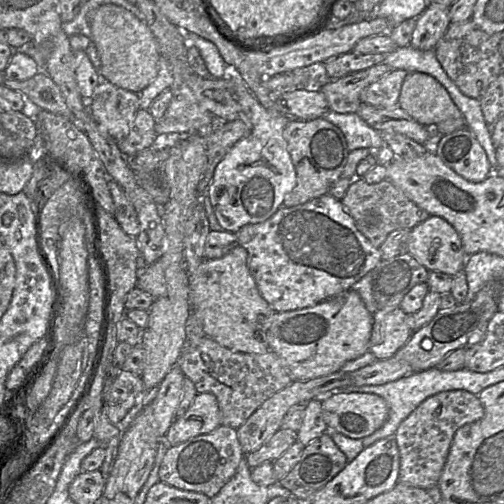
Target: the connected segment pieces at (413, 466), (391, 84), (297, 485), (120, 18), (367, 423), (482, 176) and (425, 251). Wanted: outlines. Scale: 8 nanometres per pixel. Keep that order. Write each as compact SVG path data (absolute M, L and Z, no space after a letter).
M465 390L444 391L424 400L395 433L399 450L399 482L428 490L438 485L455 432L484 416L479 397Z
M392 69L384 77L362 90L361 103L387 109L398 107L400 90L407 75L408 72L405 70Z
M326 432L307 444L290 473L279 481L302 503L310 498L347 465L346 455Z
M105 4L90 14L89 23L90 39L94 42L100 56L101 76L119 87L136 93L140 93L156 78L160 53L145 20L140 20L121 6Z
M338 393L322 399L322 412L329 431L363 439L384 425L389 407L374 393Z
M468 128L442 136L432 149L449 168L470 182L482 182L491 174L486 152Z
M429 216L410 230L408 253L429 272L456 276L468 258L455 228L438 216Z

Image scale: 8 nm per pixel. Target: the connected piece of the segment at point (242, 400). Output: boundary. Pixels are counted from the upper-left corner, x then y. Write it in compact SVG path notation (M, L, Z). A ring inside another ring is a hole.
M206 335L198 341L188 341L186 337L186 345L177 365L184 376L194 383L197 393L210 392L216 396L221 425L234 429L244 424L264 401L292 382L286 367L274 352L233 352Z

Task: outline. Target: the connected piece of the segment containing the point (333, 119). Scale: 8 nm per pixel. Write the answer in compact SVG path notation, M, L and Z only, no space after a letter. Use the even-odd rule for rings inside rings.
M329 110L323 118L342 131L349 151L359 148L375 151L385 144L380 132L369 126L356 113L337 113Z

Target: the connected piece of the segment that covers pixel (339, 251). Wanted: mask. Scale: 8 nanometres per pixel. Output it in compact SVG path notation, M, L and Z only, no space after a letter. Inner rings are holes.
M329 194L309 200L304 204L293 207L281 206L269 219L256 224L247 224L241 227L236 233L240 246L246 249L248 253L248 268L256 282L257 288L261 296L267 301L273 311L285 312L307 307L338 296L352 288L362 277L370 273L375 267L381 263L382 256L379 248L374 247L371 242L358 230L355 221L349 214L347 209L341 203L341 200L334 198Z

